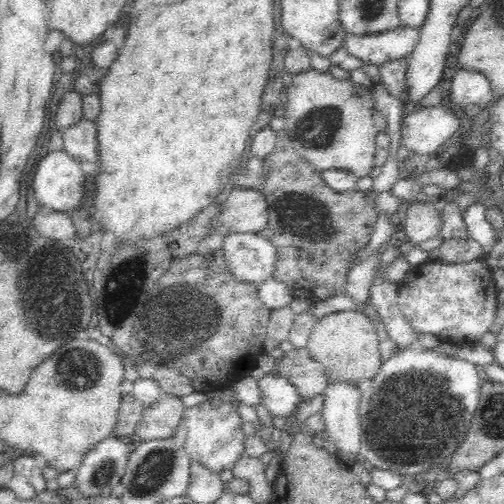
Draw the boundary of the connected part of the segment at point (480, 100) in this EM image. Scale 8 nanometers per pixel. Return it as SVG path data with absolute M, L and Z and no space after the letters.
M458 67L456 76L452 80L448 100L463 109L468 104L478 104L482 108L488 107L493 100L490 79L480 70Z

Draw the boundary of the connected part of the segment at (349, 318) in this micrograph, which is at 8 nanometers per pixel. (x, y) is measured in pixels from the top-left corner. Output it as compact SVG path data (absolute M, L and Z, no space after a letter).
M339 311L317 322L309 334L307 349L314 360L321 362L329 382L347 382L363 387L382 368L379 333L374 322L357 311Z

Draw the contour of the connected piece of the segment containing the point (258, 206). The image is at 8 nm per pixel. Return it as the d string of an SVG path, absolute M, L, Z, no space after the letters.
M232 185L223 210L222 224L228 226L229 233L259 233L260 230L267 228L269 218L268 202L261 192L254 189L253 186L247 188Z

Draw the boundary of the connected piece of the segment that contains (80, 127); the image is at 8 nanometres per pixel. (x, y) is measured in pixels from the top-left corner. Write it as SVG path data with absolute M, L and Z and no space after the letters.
M83 118L62 131L63 148L74 160L99 165L98 127L95 121Z

